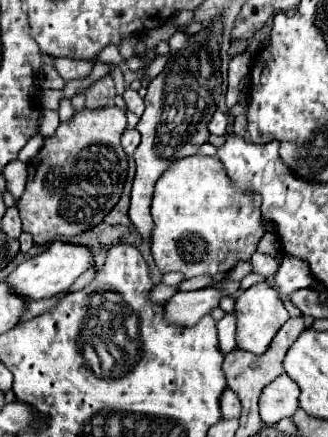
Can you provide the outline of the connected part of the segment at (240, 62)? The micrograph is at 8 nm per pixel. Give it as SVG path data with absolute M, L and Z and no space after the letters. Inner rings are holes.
M245 51L245 53L235 55L229 63L229 87L227 87L227 105L229 105L229 109L237 103L239 83L251 71L251 59L253 59L253 55L249 51Z

